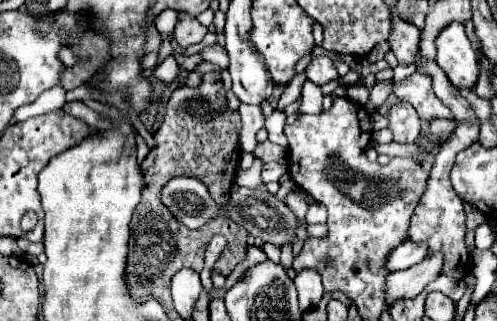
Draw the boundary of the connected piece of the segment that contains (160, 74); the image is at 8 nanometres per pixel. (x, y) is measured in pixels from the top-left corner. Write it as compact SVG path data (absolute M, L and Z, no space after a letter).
M172 55L168 56L153 71L152 76L165 83L172 83L177 79L179 66Z

